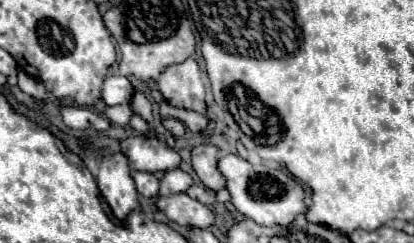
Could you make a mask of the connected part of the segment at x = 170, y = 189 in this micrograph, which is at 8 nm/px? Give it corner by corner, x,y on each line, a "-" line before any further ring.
179,168
167,170
167,172
163,172
163,176
161,176
161,190
159,190
159,194
161,194
161,196
179,194
179,192
185,192
191,184
193,184
191,176
185,174
185,172
181,172

